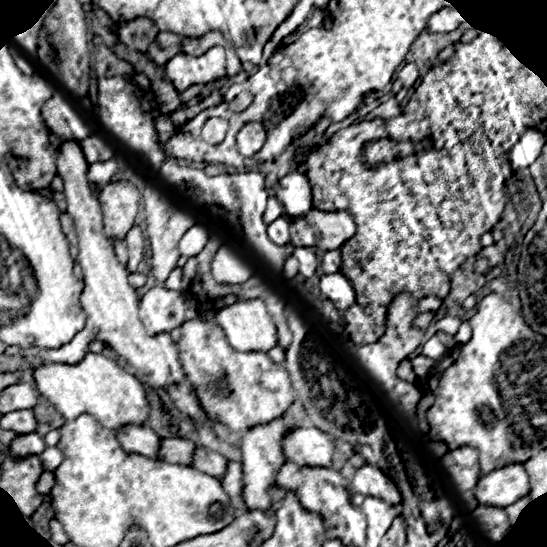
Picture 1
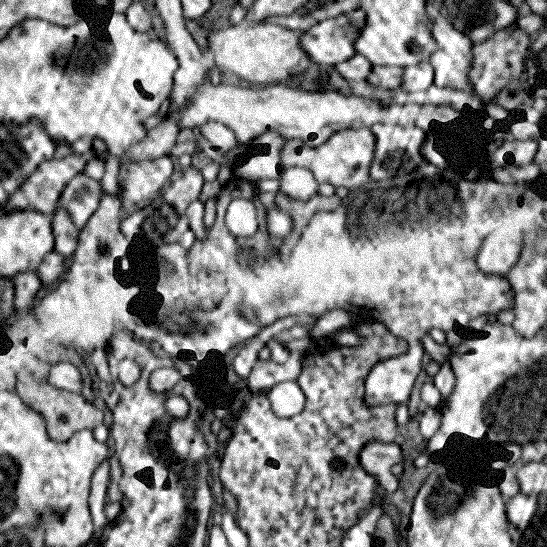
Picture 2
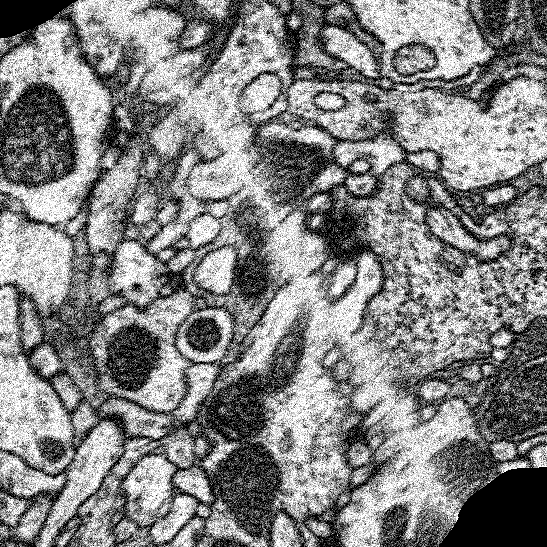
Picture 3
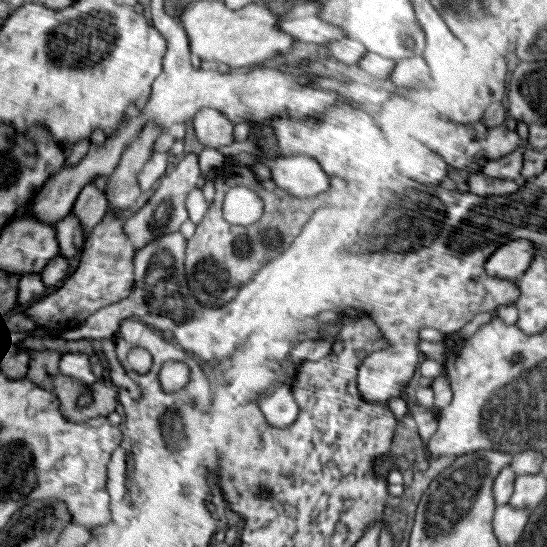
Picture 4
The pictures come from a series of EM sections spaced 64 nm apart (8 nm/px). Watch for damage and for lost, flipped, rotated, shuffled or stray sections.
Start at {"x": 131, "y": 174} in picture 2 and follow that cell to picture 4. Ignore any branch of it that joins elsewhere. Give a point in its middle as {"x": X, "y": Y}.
{"x": 157, "y": 164}

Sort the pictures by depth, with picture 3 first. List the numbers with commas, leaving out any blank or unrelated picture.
3, 1, 4, 2

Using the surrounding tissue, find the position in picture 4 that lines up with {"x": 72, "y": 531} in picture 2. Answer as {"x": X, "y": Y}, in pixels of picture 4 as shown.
{"x": 90, "y": 515}

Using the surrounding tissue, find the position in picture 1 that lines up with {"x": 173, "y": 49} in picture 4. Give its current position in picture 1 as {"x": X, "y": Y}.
{"x": 76, "y": 344}

